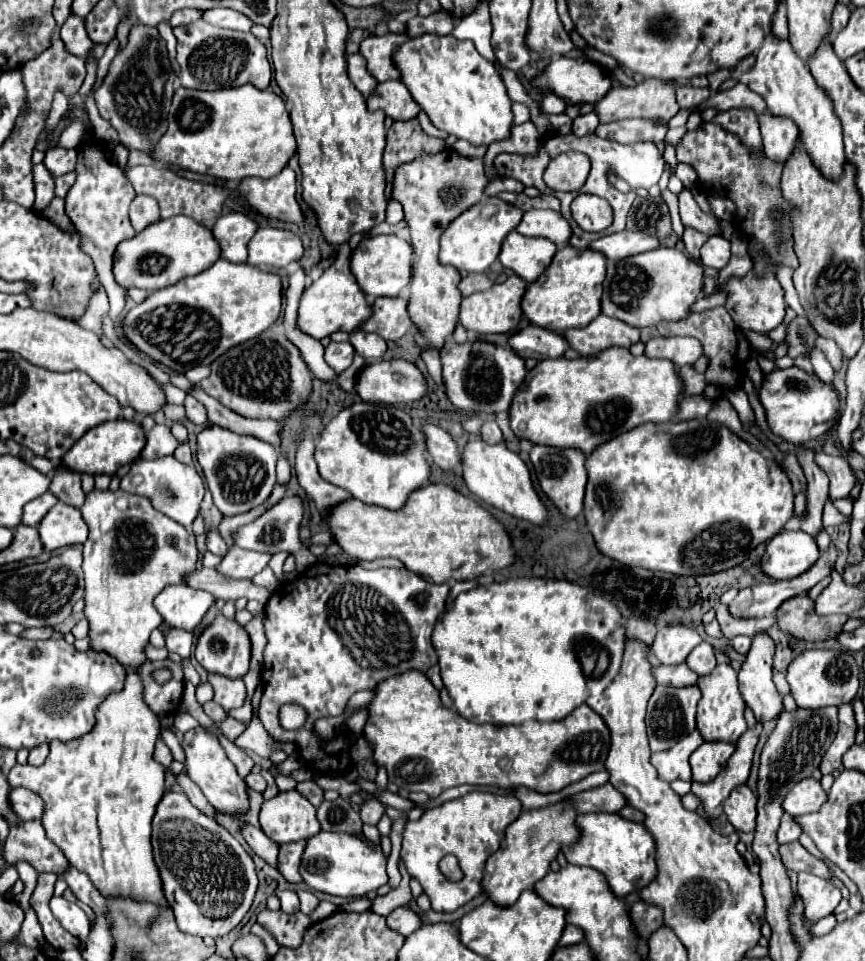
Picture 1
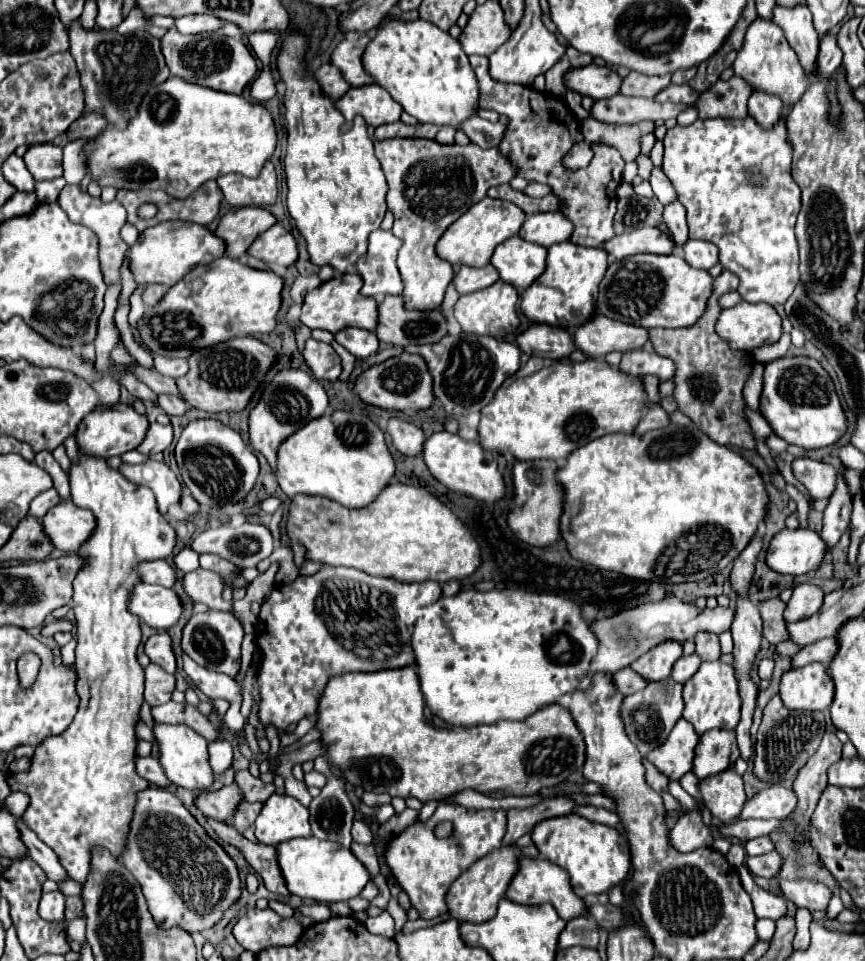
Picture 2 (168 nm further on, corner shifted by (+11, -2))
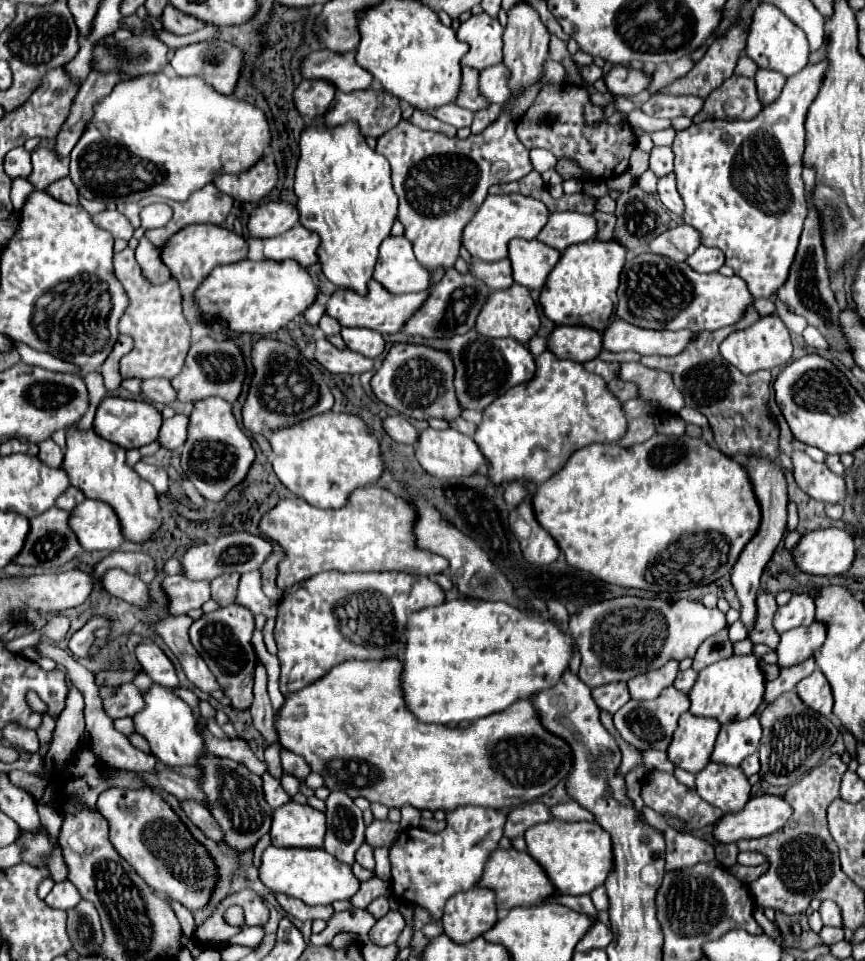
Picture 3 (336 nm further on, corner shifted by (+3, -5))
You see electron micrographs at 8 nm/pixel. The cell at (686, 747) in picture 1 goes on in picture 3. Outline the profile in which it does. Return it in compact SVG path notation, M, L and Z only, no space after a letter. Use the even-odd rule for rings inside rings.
M683 713L667 749L669 761L689 773L699 773L709 763L719 727L717 719L699 719L691 713Z

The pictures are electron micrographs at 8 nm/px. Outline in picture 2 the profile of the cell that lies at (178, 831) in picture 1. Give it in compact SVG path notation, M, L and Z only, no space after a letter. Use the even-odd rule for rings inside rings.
M165 788L137 792L121 862L141 884L155 922L161 928L179 926L189 934L215 926L243 888L235 862L207 836L181 800Z

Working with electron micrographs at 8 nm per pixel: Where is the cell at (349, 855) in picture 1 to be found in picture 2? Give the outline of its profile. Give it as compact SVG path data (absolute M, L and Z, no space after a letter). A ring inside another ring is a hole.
M309 836L277 844L275 850L277 864L283 872L283 880L289 892L303 900L313 900L319 904L351 900L369 882L369 874L363 868L363 864L351 854L349 848L341 848L339 844L331 844L327 840L317 840L315 836Z

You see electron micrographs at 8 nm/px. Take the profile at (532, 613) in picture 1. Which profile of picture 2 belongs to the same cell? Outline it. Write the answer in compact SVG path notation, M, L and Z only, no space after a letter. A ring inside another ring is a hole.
M461 590L455 596L439 598L435 604L429 604L419 610L417 622L413 626L411 634L411 646L415 652L415 666L419 674L421 692L425 696L425 704L431 710L433 716L445 720L453 726L479 726L479 724L495 724L499 720L523 720L531 716L535 710L559 702L559 698L579 686L579 680L585 676L591 676L589 662L597 652L597 638L589 630L587 622L581 618L581 610L577 604L551 594L535 594L525 590L491 590L491 592L479 592L479 590Z

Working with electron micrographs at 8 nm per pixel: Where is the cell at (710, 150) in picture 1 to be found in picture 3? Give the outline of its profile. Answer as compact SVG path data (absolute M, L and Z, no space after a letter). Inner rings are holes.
M821 59L819 63L815 65L807 65L803 71L799 71L799 75L793 75L793 77L787 77L787 83L783 87L783 93L781 97L771 103L771 107L763 107L761 113L751 119L751 121L721 121L721 119L709 119L709 121L703 121L703 123L693 123L689 129L683 129L683 131L677 131L677 137L673 141L673 153L675 153L675 177L677 177L677 191L685 203L685 213L683 213L683 219L687 225L691 225L693 229L699 231L699 237L701 237L701 245L707 245L707 247L719 247L723 253L725 253L725 265L729 265L731 269L735 269L735 275L741 277L745 283L747 283L747 289L751 291L751 295L755 299L759 297L773 297L779 287L787 281L789 277L789 269L793 265L793 259L795 259L795 251L799 247L799 235L803 231L803 221L807 217L807 201L805 201L805 183L803 183L803 177L801 177L801 171L803 171L803 141L805 141L805 115L807 115L807 109L809 105L813 103L813 99L817 97L819 89L821 89L821 83L823 83L823 77L825 77L825 71L829 67L829 61L827 59Z

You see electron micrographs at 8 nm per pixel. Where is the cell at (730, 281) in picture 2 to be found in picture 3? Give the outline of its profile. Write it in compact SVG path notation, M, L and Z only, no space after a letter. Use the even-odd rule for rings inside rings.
M749 307L745 315L729 327L717 331L699 331L689 341L683 353L675 357L641 357L641 363L647 367L669 371L673 375L675 387L685 397L685 405L703 413L709 419L709 425L713 429L713 439L719 451L723 451L729 457L757 455L775 461L779 457L779 429L773 425L773 421L767 415L771 373L757 371L751 375L743 375L739 369L727 363L719 353L719 345L729 333L737 329L745 329L757 319L759 313L755 311L755 307Z

